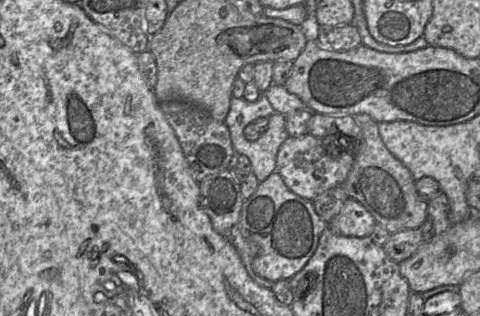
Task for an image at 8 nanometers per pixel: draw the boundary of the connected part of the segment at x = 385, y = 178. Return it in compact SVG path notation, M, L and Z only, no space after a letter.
M368 114L353 117L361 127L363 139L347 178L339 186L342 186L350 198L361 203L390 235L422 228L428 218L428 201L418 194L416 180L409 169L384 145L378 132L378 123Z

